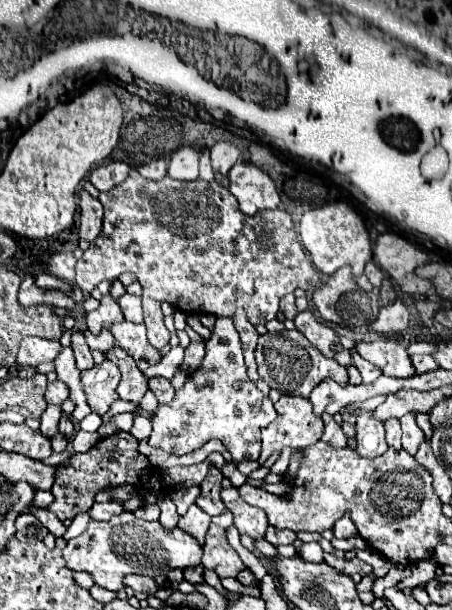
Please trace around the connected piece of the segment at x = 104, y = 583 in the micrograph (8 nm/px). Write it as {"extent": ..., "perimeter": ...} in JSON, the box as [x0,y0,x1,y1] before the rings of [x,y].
{"extent":[64,513,182,591],"perimeter":[[[120,513],[112,517],[110,521],[90,521],[88,531],[84,531],[80,537],[70,539],[64,547],[64,559],[66,565],[72,571],[88,571],[96,585],[118,591],[122,589],[122,577],[130,573],[138,575],[166,575],[172,567],[178,567],[178,563],[172,563],[178,557],[178,549],[182,549],[182,533],[178,531],[166,531],[164,527],[144,527],[144,519],[136,519],[132,513]]]}

